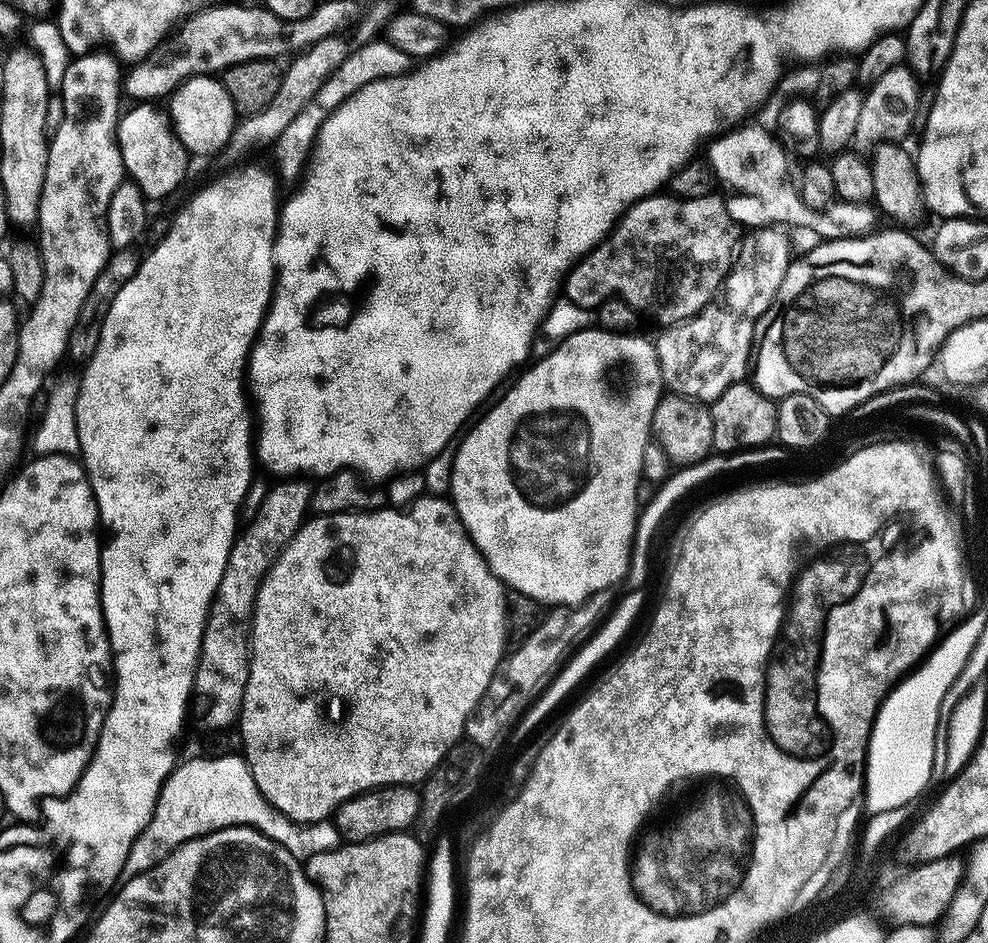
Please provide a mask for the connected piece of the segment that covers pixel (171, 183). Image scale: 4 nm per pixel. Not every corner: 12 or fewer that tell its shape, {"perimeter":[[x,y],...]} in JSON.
{"perimeter":[[163,107],[123,113],[124,171],[149,201],[184,180],[190,153]]}

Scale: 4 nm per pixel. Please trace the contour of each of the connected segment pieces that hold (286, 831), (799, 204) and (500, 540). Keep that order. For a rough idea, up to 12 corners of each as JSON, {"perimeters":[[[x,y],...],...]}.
{"perimeters":[[[243,755],[177,763],[131,878],[187,840],[257,828],[294,859],[340,847],[331,819],[295,824],[258,790]],[[763,126],[706,148],[730,216],[748,230],[856,236],[877,213],[824,220],[788,181],[789,153]],[[584,328],[456,444],[505,589],[627,574],[655,343]]]}

